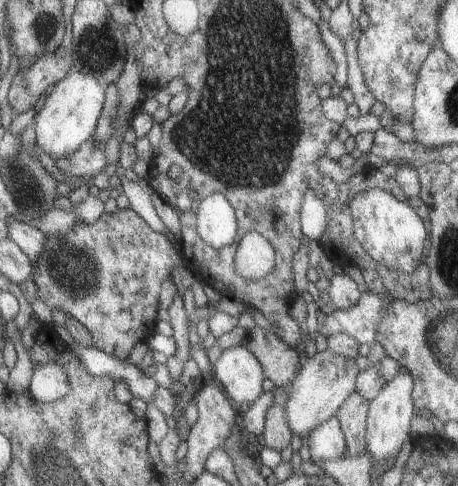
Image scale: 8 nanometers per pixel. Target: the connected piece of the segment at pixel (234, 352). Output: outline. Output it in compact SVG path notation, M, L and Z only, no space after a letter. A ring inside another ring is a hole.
M231 346L222 350L212 364L213 381L223 386L229 401L249 404L261 393L264 376L255 357L244 346Z

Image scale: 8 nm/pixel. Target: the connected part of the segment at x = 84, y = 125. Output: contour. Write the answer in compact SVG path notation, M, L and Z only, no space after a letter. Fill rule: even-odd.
M69 72L58 80L45 97L41 110L34 115L34 144L54 161L67 158L80 144L92 136L101 109L103 108L105 86L91 75Z

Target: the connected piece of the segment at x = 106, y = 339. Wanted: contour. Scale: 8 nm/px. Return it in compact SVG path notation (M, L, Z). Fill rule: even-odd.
M129 208L103 213L91 224L83 224L77 219L63 236L49 234L47 242L55 242L55 246L47 244L47 250L41 250L29 274L36 286L36 298L46 306L51 305L51 308L69 314L77 324L82 324L91 336L92 347L115 358L125 359L137 342L145 340L154 332L159 286L170 277L173 266L181 264L178 247L149 228Z

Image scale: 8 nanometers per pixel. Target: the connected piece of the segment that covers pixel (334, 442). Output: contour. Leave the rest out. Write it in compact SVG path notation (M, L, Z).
M329 417L309 432L307 450L313 463L341 457L345 450L345 443L337 417Z

